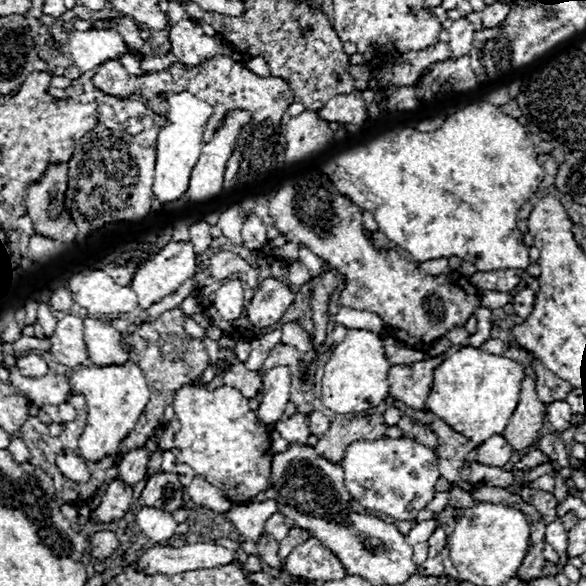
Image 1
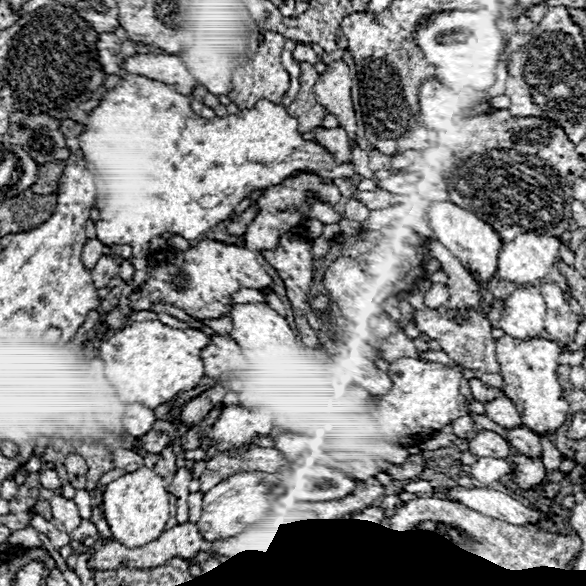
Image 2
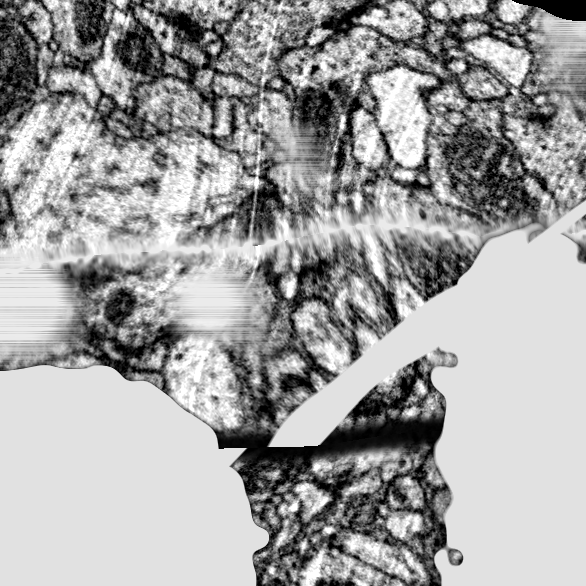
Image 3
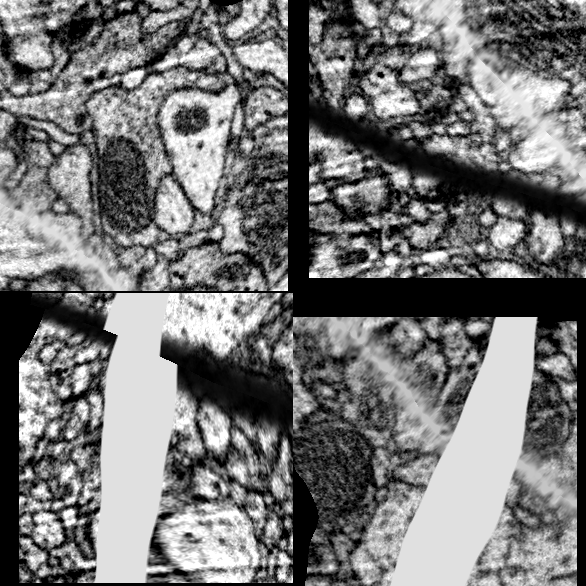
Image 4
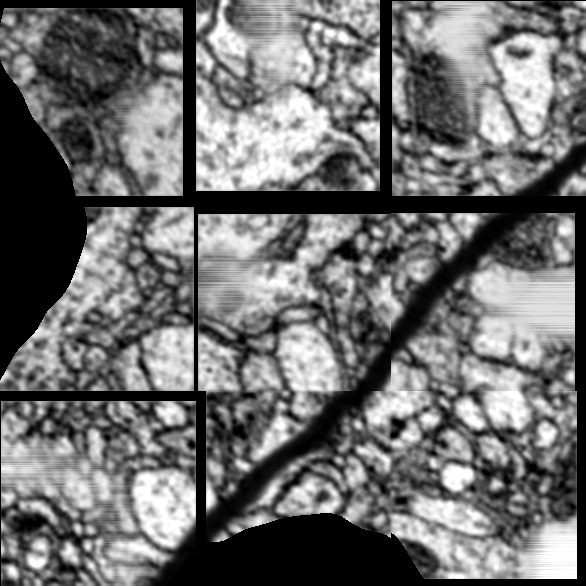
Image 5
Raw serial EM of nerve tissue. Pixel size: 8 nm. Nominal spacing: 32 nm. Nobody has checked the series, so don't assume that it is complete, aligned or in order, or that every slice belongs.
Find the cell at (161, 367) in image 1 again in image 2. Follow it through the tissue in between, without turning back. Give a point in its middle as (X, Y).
(465, 334)

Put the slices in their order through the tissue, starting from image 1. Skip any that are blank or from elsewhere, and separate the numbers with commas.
1, 3, 5, 2, 4

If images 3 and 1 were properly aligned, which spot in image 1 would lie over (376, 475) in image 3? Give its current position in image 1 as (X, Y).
(196, 482)

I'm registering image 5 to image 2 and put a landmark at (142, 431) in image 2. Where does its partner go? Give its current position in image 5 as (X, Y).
(178, 428)

